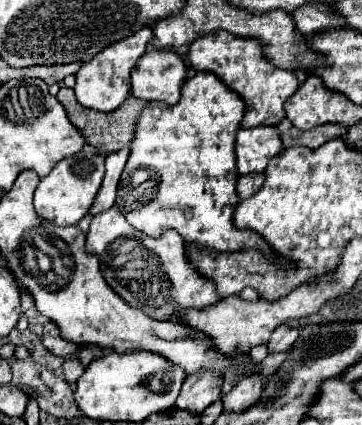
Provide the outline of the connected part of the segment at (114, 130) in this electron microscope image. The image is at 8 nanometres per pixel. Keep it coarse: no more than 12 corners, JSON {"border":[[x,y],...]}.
{"border":[[61,86],[57,98],[87,144],[115,152],[135,136],[145,100],[129,96],[105,114],[77,102]]}

